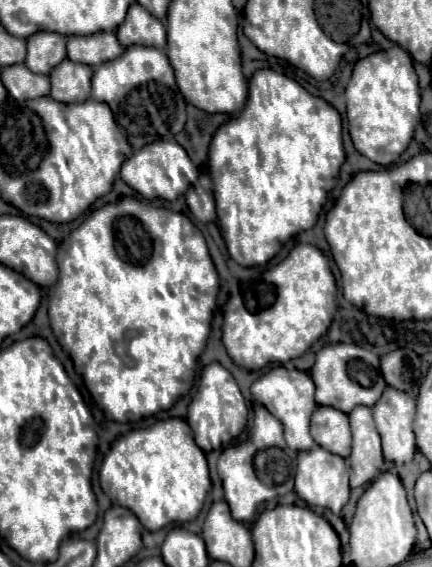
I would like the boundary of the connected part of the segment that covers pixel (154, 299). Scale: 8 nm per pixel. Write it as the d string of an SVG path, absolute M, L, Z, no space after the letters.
M121 198L115 204L107 204L99 210L95 210L89 218L83 220L83 224L73 230L67 238L62 240L57 251L57 265L59 269L59 279L56 285L45 290L49 296L49 320L51 320L51 330L55 338L59 340L61 348L71 356L75 370L83 376L87 390L89 390L95 404L105 412L109 420L117 422L139 422L147 416L153 416L161 410L169 410L183 394L189 392L195 380L195 366L197 358L203 352L207 338L211 332L211 320L217 307L216 300L219 292L219 274L213 260L209 256L205 238L199 228L193 226L193 222L177 212L165 210L165 208L151 208L137 198Z

